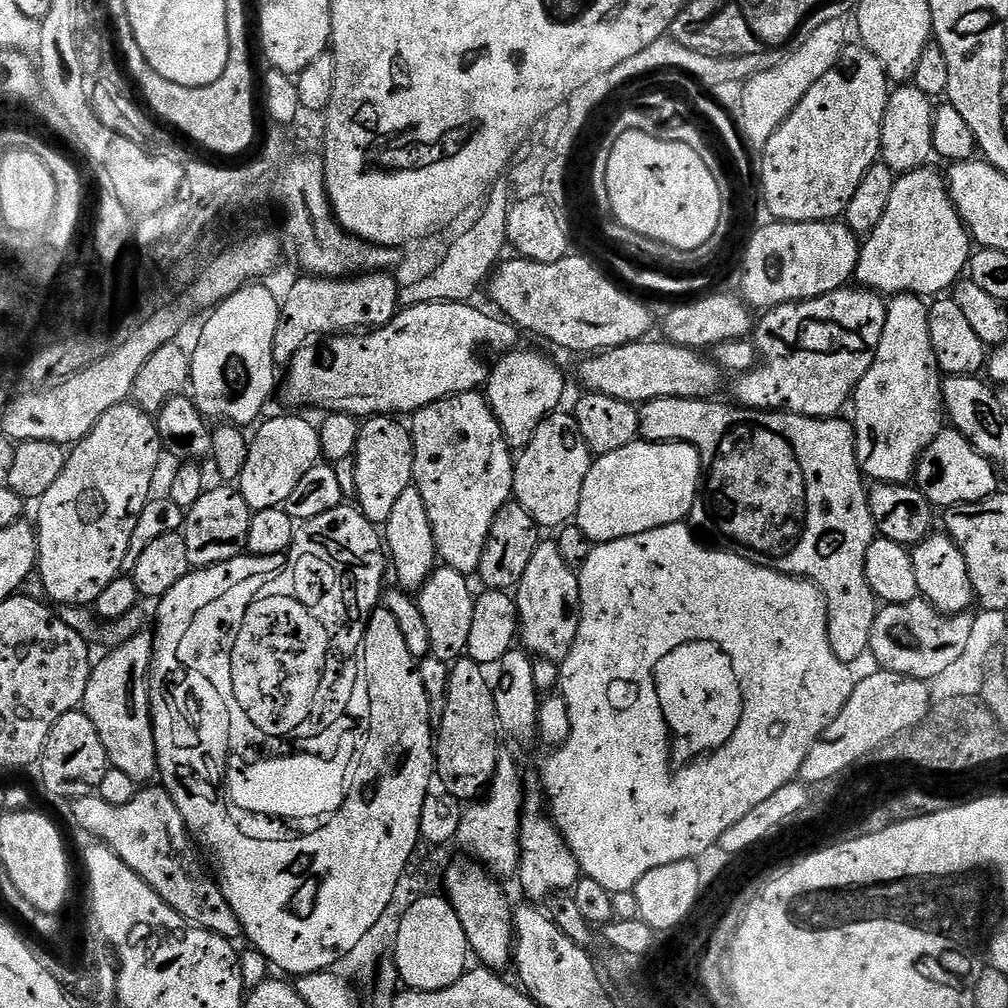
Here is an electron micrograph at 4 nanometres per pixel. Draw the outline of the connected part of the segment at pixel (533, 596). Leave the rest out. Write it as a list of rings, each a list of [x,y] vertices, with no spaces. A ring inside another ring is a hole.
[[[542,542],[536,547],[534,558],[530,558],[530,566],[526,566],[526,574],[522,574],[520,583],[514,589],[514,599],[518,617],[518,636],[521,641],[524,639],[523,647],[533,657],[563,662],[574,646],[580,625],[580,578],[562,558],[559,543]]]

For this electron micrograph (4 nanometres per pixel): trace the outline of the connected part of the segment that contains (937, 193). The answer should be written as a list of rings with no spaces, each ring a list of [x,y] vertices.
[[[925,166],[915,172],[903,173],[897,179],[886,214],[863,241],[860,260],[856,263],[855,279],[865,289],[880,294],[935,297],[947,293],[967,269],[970,233],[963,220],[956,215],[945,177],[932,170]]]

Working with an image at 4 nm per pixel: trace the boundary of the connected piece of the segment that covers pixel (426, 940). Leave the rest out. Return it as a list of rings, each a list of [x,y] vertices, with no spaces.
[[[425,894],[406,910],[398,929],[394,959],[403,987],[414,992],[446,990],[446,986],[454,986],[454,982],[469,971],[470,949],[466,930],[462,930],[458,914],[454,914],[443,895]]]

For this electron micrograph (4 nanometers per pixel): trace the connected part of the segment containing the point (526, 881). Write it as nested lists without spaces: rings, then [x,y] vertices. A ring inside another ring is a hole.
[[[539,791],[527,793],[527,815],[520,822],[520,866],[518,877],[520,884],[529,901],[544,902],[549,898],[567,893],[575,888],[576,881],[581,879],[582,873],[570,846],[564,841],[564,836],[556,829],[555,823],[547,815],[540,813],[542,796]]]

